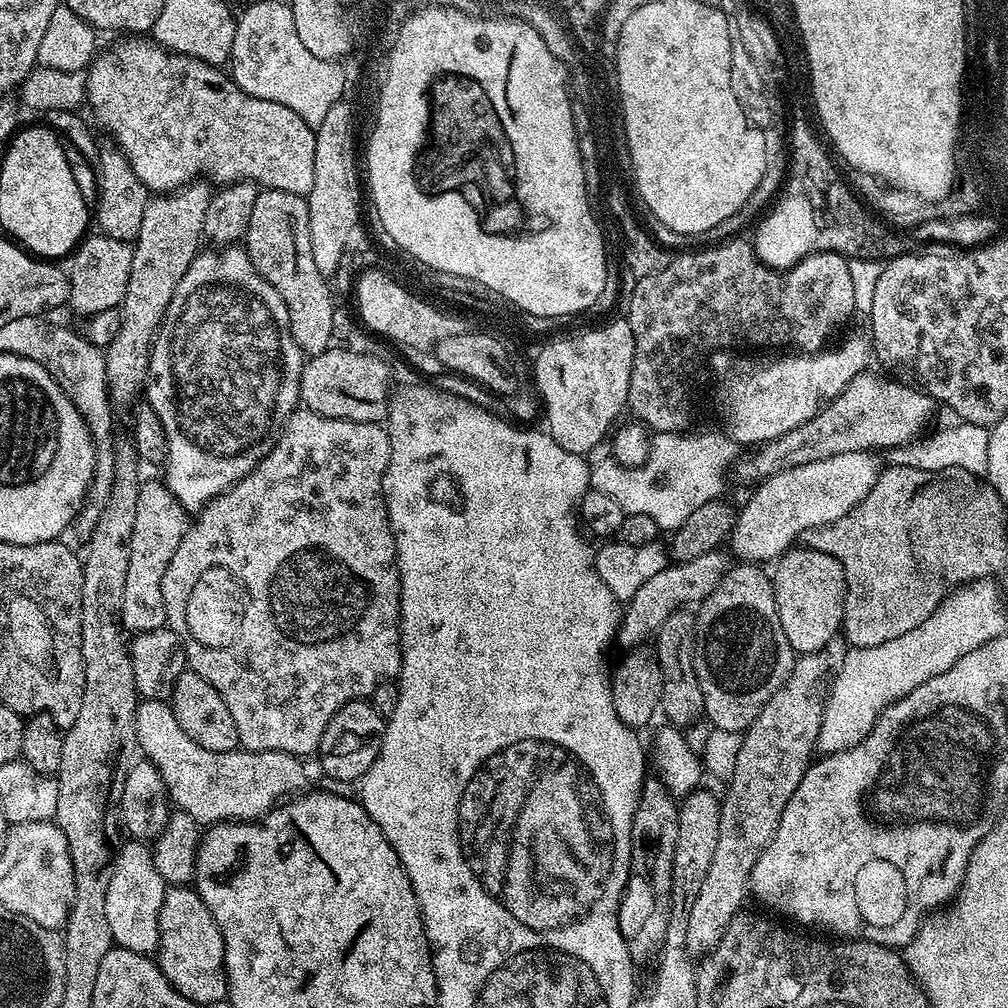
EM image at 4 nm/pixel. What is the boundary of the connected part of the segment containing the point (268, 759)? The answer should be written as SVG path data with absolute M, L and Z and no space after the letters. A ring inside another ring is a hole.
M141 699L136 705L136 743L143 759L153 764L160 777L164 779L164 791L171 803L177 809L190 814L201 826L211 826L221 822L252 822L263 817L277 803L276 798L301 791L307 781L304 776L302 760L288 752L215 752L198 746L178 726L172 713L171 703L163 700Z

